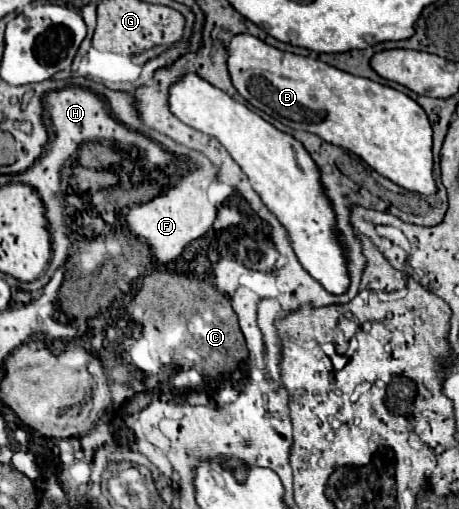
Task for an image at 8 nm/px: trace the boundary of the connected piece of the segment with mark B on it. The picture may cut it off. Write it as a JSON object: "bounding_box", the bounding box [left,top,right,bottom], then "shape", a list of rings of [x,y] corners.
{"bounding_box":[229,34,437,196],"shape":[[[249,34],[233,36],[233,40],[229,44],[229,68],[231,68],[233,86],[237,88],[237,92],[245,100],[249,100],[255,108],[267,112],[275,120],[281,120],[285,126],[317,134],[325,142],[331,142],[345,150],[351,150],[353,154],[363,158],[377,174],[389,178],[391,182],[395,182],[397,186],[401,186],[405,190],[427,194],[427,196],[437,192],[437,184],[433,178],[431,122],[429,122],[425,110],[415,100],[411,100],[407,94],[403,94],[395,88],[377,84],[373,80],[353,76],[353,74],[333,68],[325,62],[277,50]]]}

